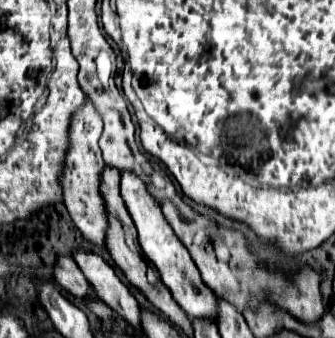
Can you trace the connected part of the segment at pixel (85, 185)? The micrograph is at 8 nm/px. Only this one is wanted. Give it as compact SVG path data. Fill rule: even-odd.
M88 101L78 113L72 117L70 125L70 151L66 155L66 165L62 173L62 191L64 191L64 205L72 217L72 223L80 229L86 241L106 247L106 207L102 207L102 195L98 191L102 183L102 153L98 147L98 139L102 133L102 119L98 111Z

